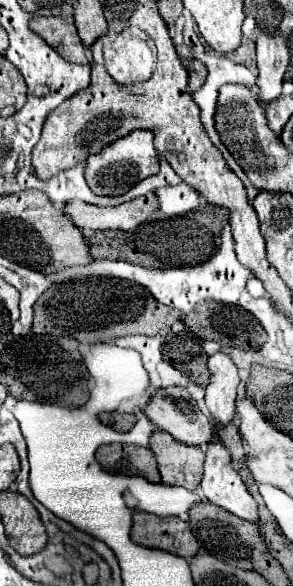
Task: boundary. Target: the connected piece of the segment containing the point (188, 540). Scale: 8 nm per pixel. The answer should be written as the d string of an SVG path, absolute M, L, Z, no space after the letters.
M133 513L131 539L143 547L169 551L183 559L193 559L199 551L191 527L179 517L157 517L149 513Z

